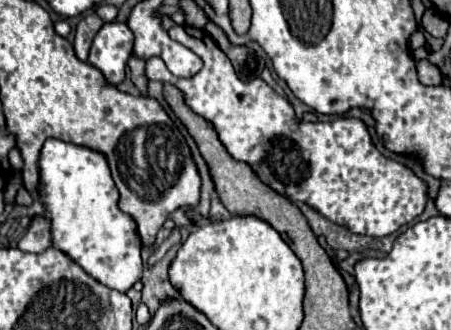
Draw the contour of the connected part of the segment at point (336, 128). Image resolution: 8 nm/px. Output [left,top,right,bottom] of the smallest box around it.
[145,25,427,237]

